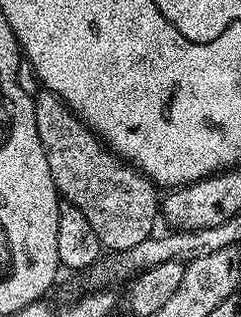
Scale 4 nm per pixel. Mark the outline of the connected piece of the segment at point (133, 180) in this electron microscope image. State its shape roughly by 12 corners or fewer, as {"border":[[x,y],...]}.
{"border":[[55,93],[34,114],[59,198],[103,250],[155,236],[159,186]]}

